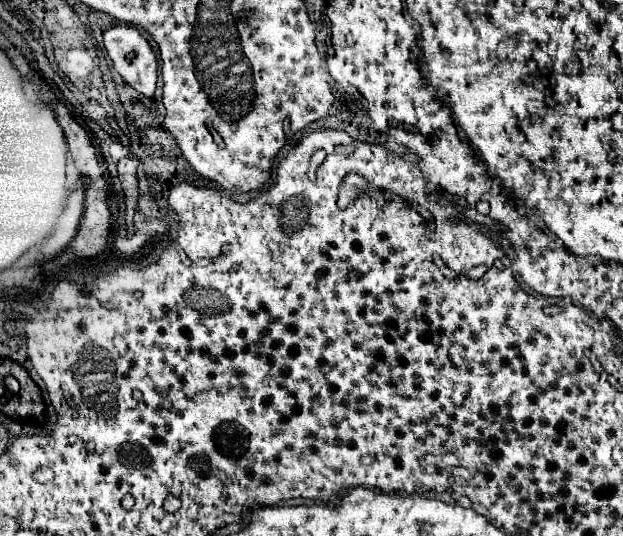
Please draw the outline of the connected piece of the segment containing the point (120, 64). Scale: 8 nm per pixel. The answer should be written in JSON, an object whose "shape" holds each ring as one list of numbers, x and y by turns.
{"shape":[[116,24,104,32,104,46,116,72,140,94,154,96,158,60,138,28]]}

